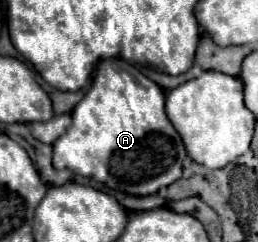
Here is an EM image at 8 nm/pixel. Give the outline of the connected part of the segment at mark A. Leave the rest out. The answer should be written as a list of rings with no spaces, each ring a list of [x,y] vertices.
[[[121,57],[103,59],[91,89],[75,105],[73,123],[53,143],[53,167],[93,177],[127,195],[151,195],[181,177],[187,151],[165,115],[163,89]]]

